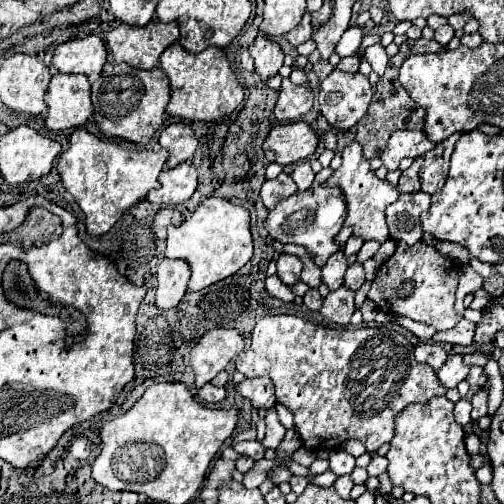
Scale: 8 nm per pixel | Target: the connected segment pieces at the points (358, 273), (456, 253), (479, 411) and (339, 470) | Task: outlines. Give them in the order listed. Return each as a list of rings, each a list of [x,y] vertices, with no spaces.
[[[356,261],[354,265],[348,267],[346,277],[344,277],[344,285],[346,285],[348,289],[352,289],[352,291],[358,291],[358,289],[362,287],[362,283],[364,283],[364,269],[362,269],[362,265]]]
[[[436,243],[436,251],[446,255],[452,261],[458,261],[458,263],[468,263],[470,261],[470,253],[456,243]]]
[[[480,389],[474,397],[472,397],[472,419],[480,419],[486,415],[486,399],[488,399],[488,391]]]
[[[342,447],[332,449],[328,459],[330,459],[330,471],[334,471],[336,475],[350,475],[356,465],[356,459],[352,455],[348,455]]]

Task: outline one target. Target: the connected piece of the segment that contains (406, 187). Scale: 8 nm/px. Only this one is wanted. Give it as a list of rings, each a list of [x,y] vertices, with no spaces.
[[[414,159],[410,169],[402,171],[400,181],[398,181],[400,193],[416,193],[416,191],[420,191],[420,177],[418,177],[420,167],[422,167],[422,159]]]

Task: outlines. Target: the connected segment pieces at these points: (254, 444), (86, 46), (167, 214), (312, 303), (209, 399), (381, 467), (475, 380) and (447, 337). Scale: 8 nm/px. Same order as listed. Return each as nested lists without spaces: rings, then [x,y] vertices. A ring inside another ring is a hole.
[[[240,441],[240,443],[234,443],[234,451],[240,453],[240,455],[246,455],[246,457],[252,457],[252,459],[262,459],[264,457],[264,447],[260,441]]]
[[[88,35],[84,39],[70,39],[56,47],[52,63],[60,73],[100,73],[106,63],[106,47],[104,41],[96,35]]]
[[[164,207],[156,213],[154,217],[154,231],[156,231],[156,237],[158,239],[166,239],[166,229],[168,225],[180,225],[184,219],[182,215],[176,211],[176,209],[170,209],[170,207]]]
[[[308,289],[308,293],[304,295],[304,305],[312,311],[318,311],[322,307],[322,297],[320,297],[318,289]]]
[[[206,383],[202,389],[198,389],[198,397],[206,403],[220,403],[220,401],[226,399],[226,389],[214,387],[212,383]]]
[[[372,455],[372,461],[370,461],[370,465],[368,465],[368,475],[374,475],[374,477],[378,477],[380,473],[384,473],[386,471],[386,467],[388,467],[388,459],[386,457],[380,457],[380,455]]]
[[[470,367],[466,381],[470,383],[470,387],[484,387],[488,381],[488,375],[484,373],[484,367]]]
[[[462,319],[454,329],[450,329],[450,331],[438,331],[432,337],[432,341],[436,341],[436,343],[452,343],[452,345],[472,345],[474,329],[476,329],[474,323]]]

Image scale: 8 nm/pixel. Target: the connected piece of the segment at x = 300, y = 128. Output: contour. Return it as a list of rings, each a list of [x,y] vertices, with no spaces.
[[[304,121],[274,127],[262,145],[266,159],[280,165],[290,165],[306,159],[316,151],[316,147],[318,135]]]

